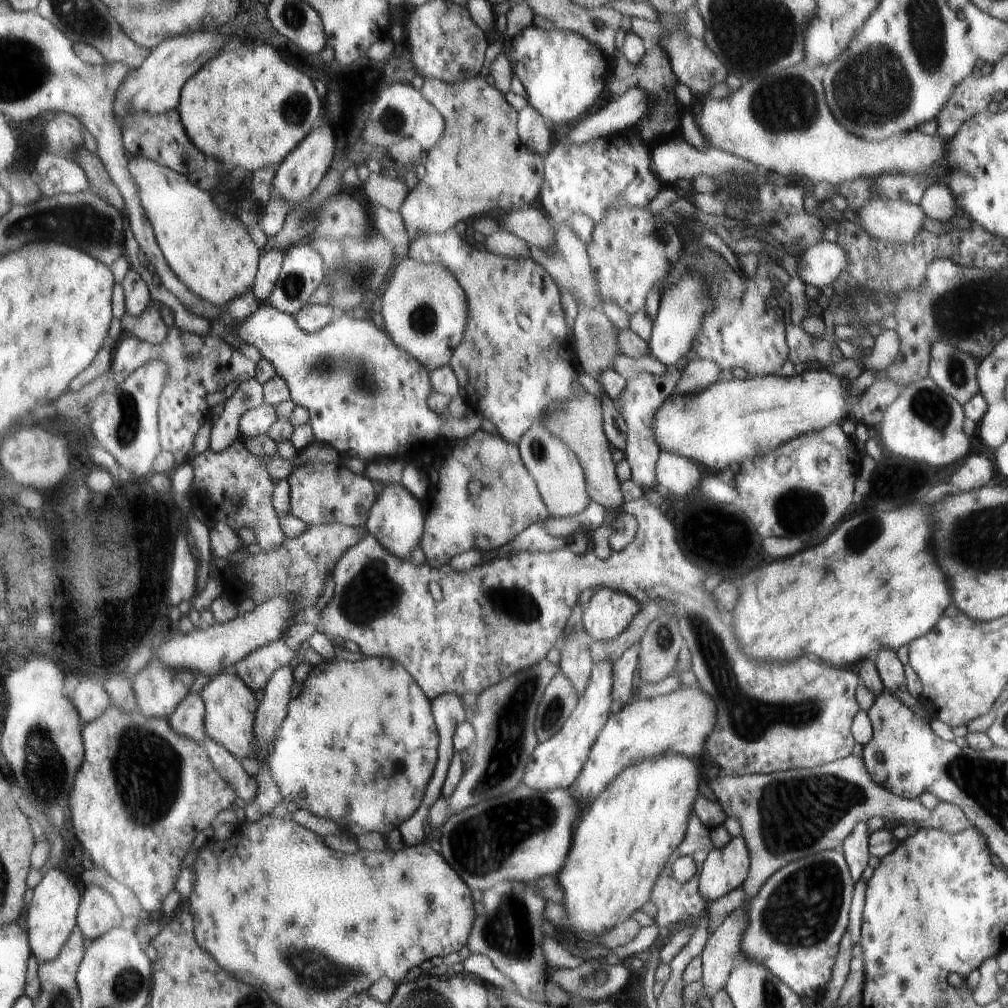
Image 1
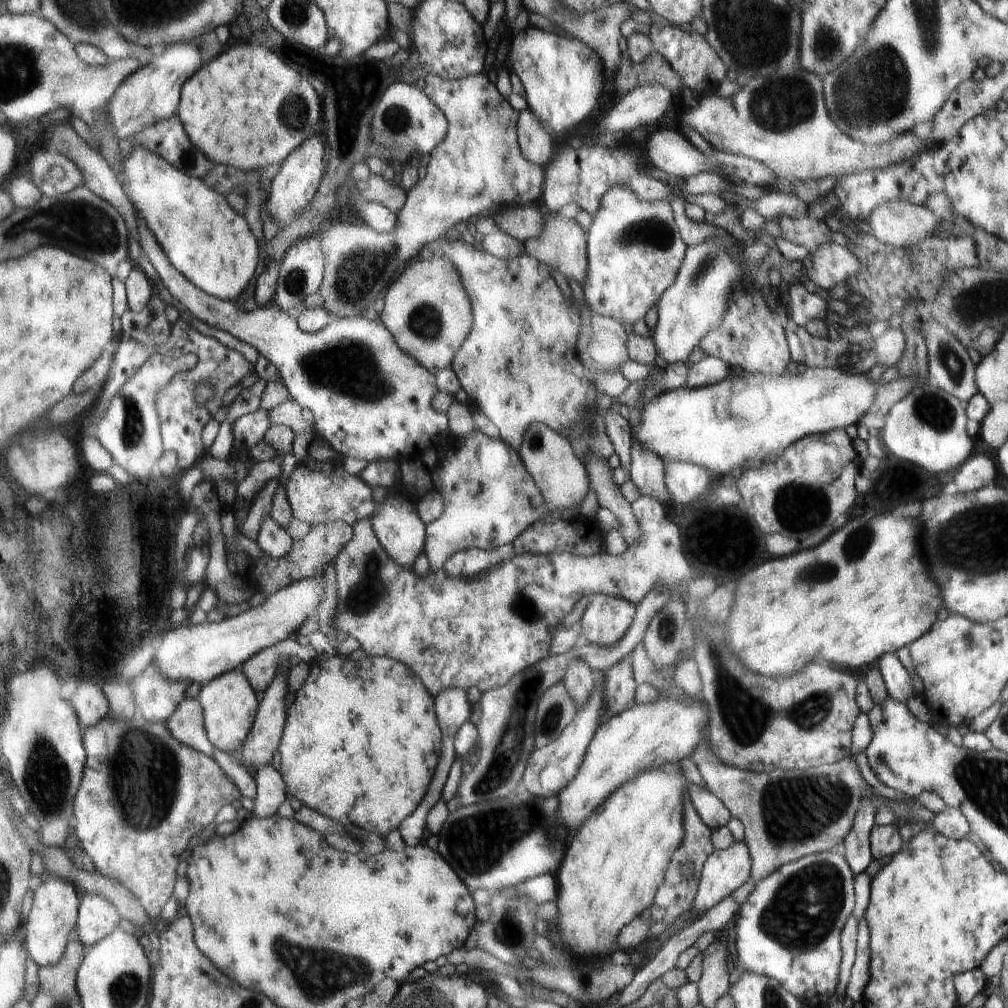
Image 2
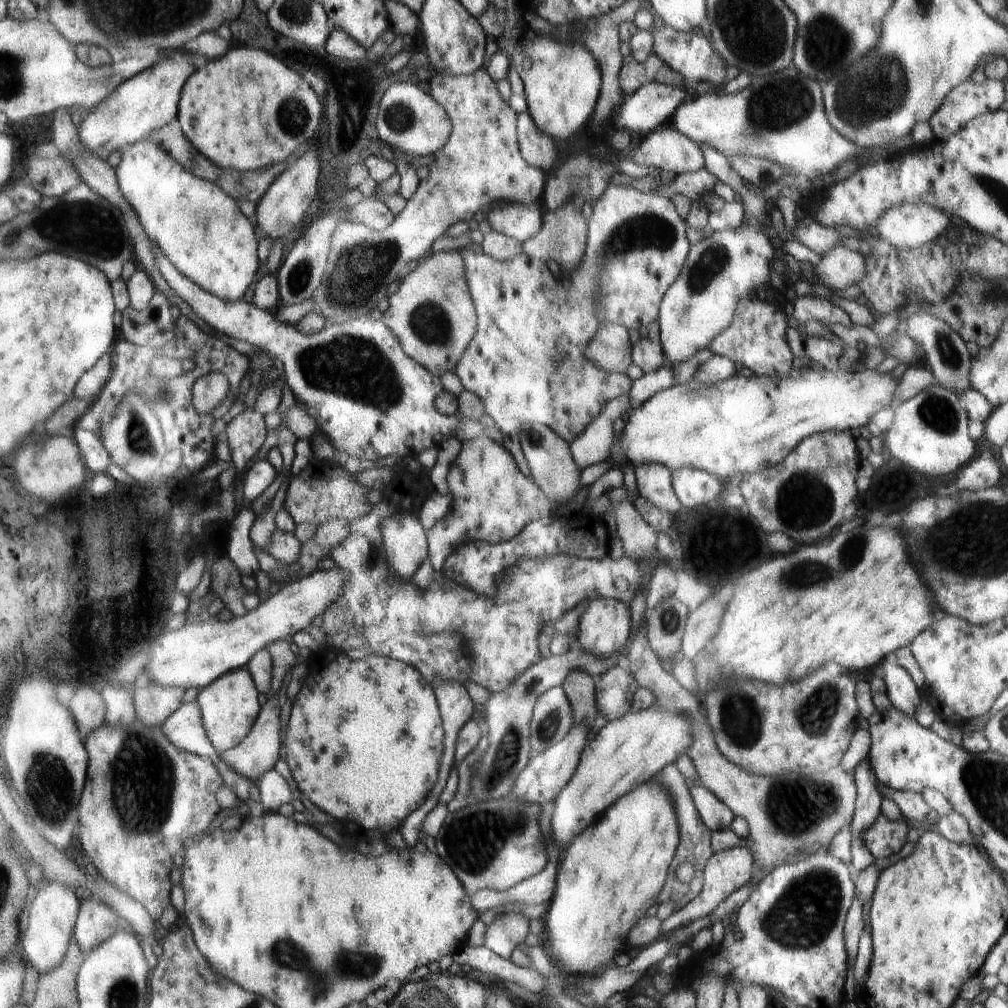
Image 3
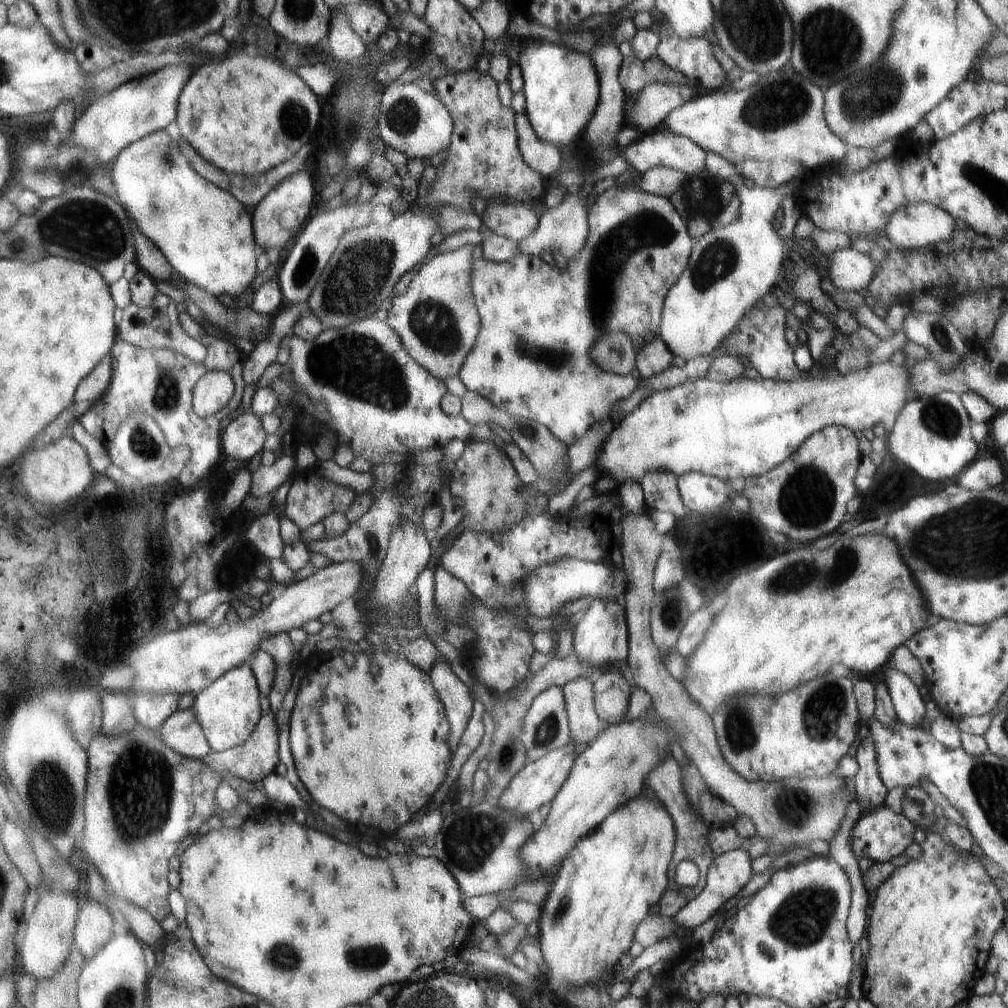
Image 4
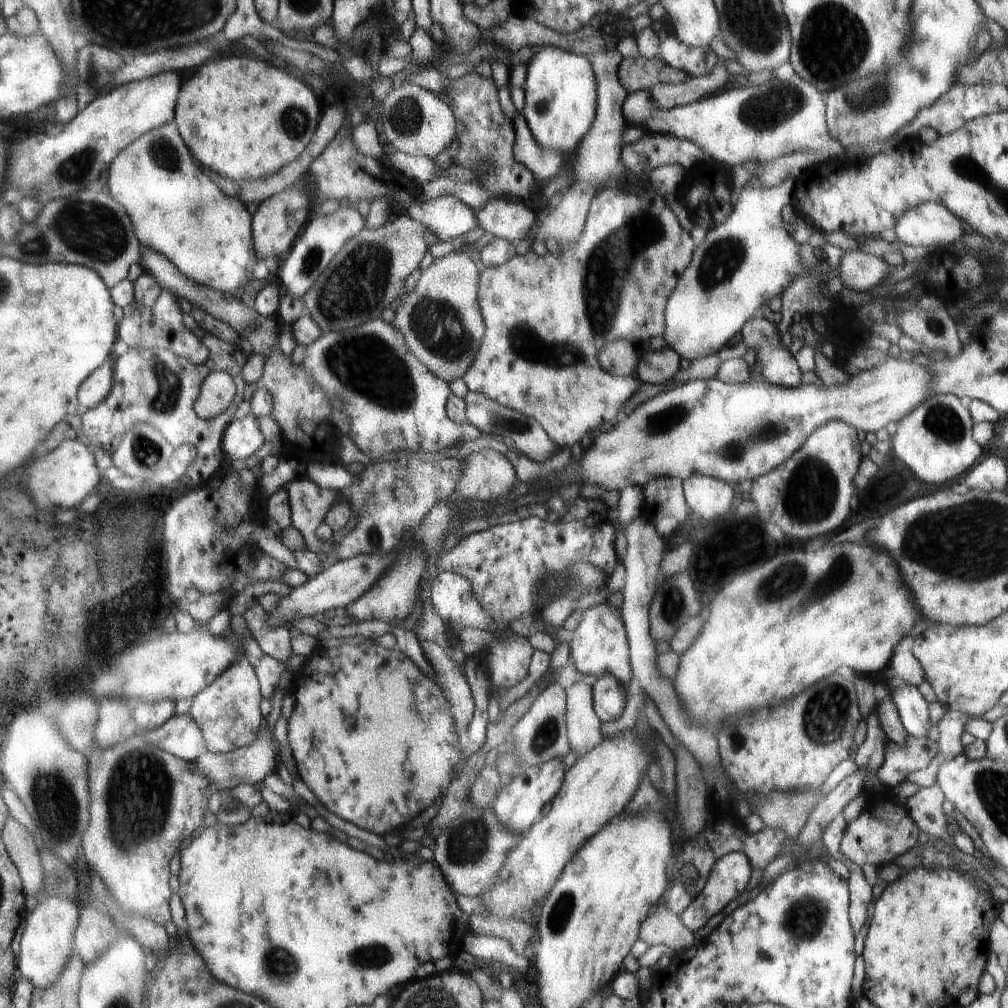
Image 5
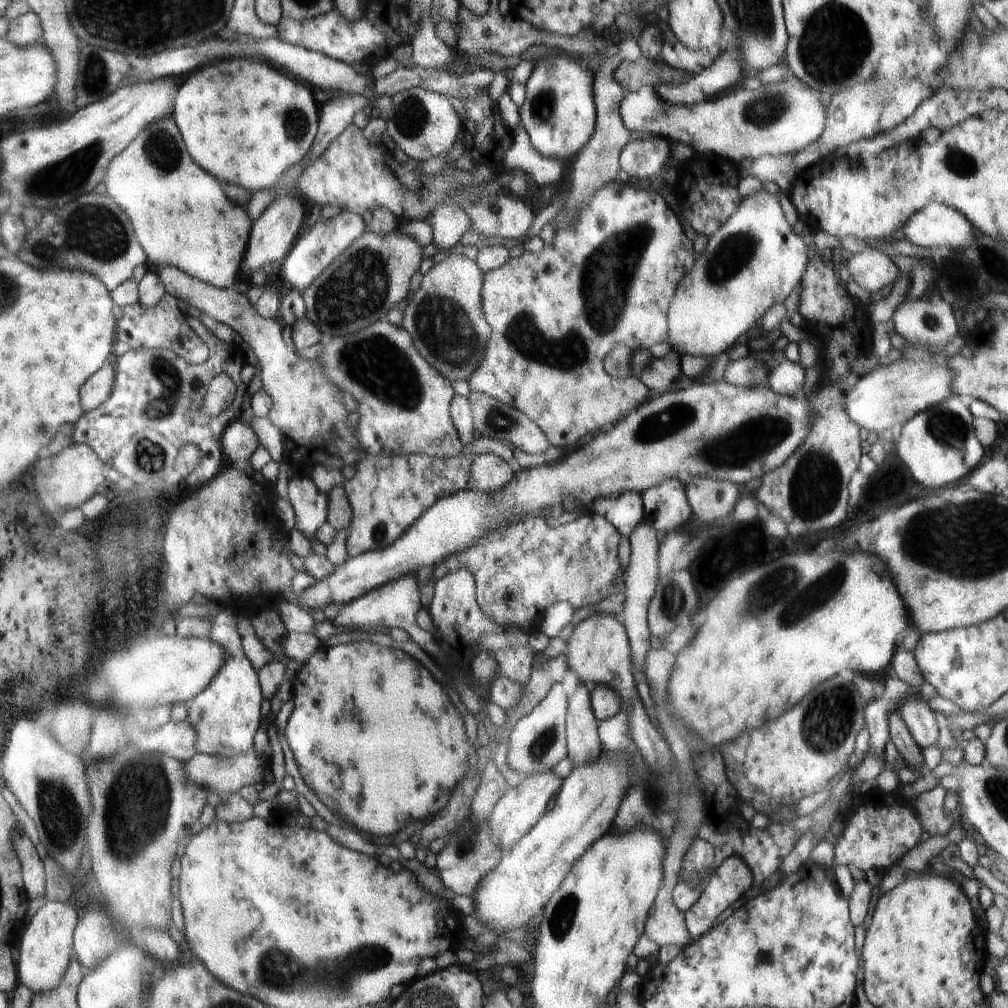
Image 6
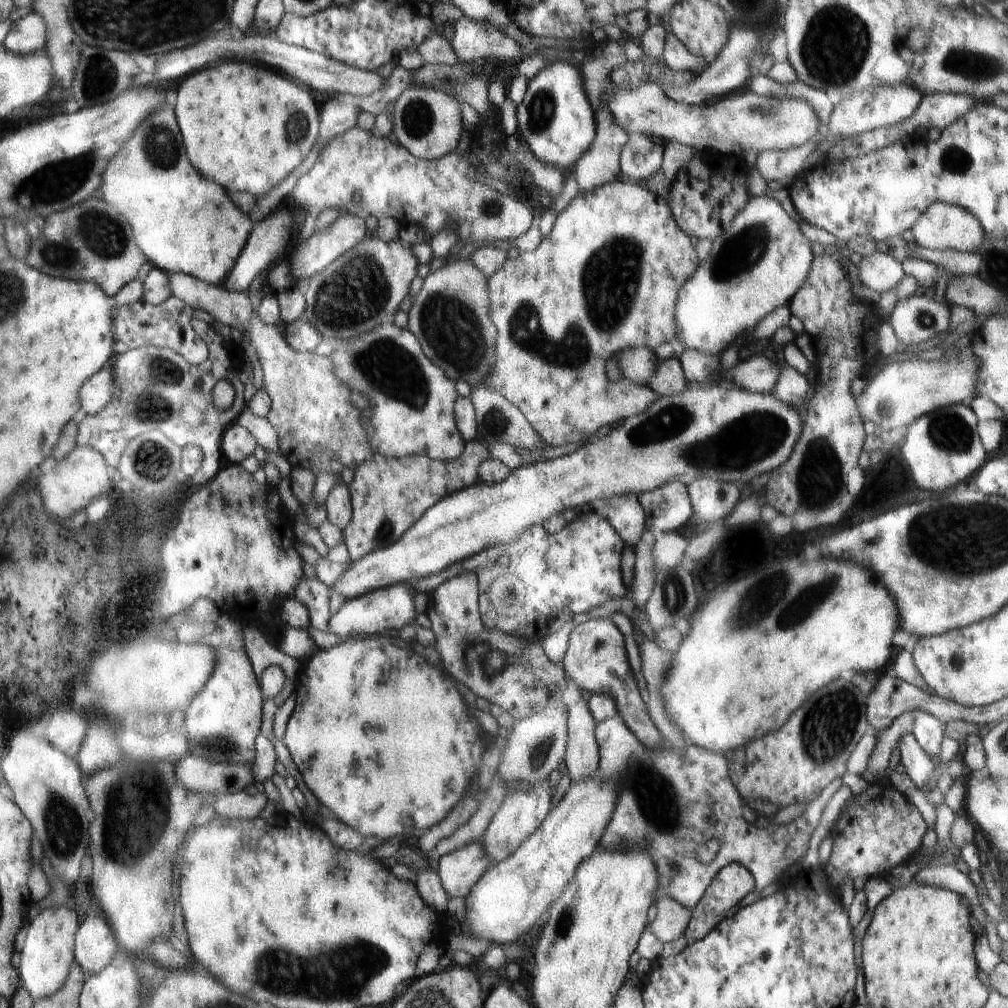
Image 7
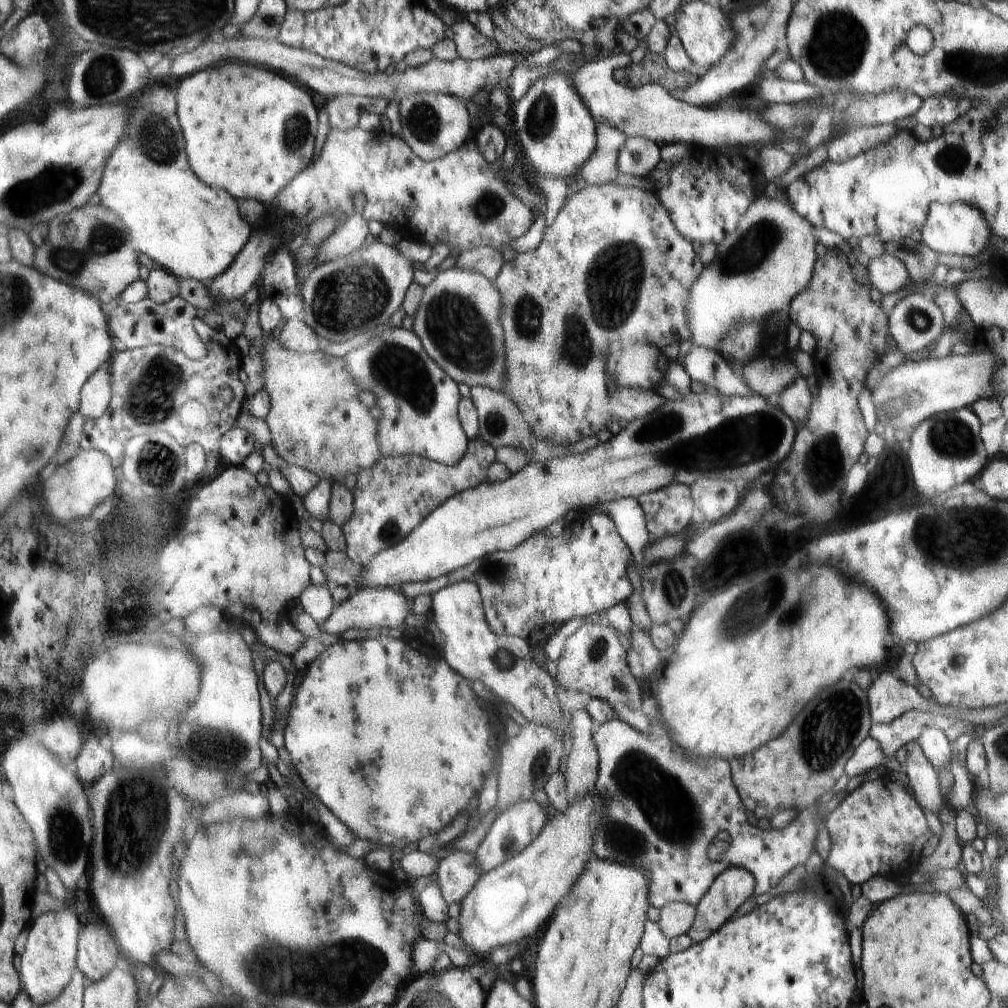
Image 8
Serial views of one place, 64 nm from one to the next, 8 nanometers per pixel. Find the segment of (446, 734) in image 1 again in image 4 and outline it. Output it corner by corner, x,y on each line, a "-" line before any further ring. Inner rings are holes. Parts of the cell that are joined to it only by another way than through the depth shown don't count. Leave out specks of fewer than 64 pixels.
444,657
434,662
430,676
442,704
446,706
446,720
450,724
450,748
456,748
475,709
473,696

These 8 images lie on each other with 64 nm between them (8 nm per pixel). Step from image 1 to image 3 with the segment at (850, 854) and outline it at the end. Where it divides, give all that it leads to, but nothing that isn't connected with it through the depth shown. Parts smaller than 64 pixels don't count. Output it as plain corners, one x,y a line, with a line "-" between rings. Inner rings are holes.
865,759
858,764
854,771
854,786
857,788
856,812
853,816
852,839
850,840
850,850
852,850
852,866
859,871
873,864
872,854
862,842
864,828
870,824
880,814
880,804
882,804
882,794
878,790
878,780
870,762

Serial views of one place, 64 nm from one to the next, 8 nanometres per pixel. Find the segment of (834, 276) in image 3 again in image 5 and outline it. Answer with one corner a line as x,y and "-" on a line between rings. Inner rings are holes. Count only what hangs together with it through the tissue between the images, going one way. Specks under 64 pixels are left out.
858,249
845,251
840,259
840,278
852,291
862,293
880,284
889,274
890,266

